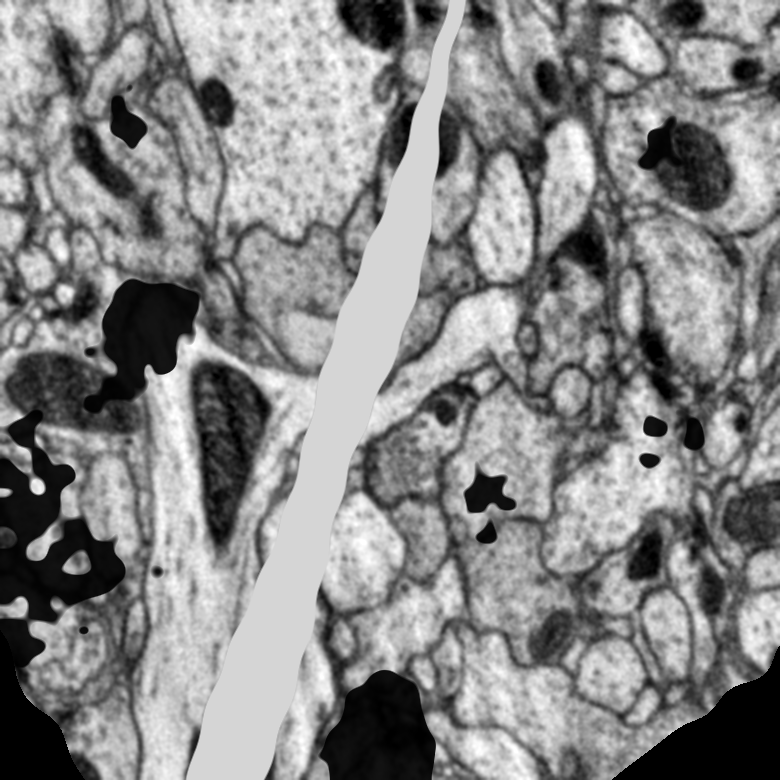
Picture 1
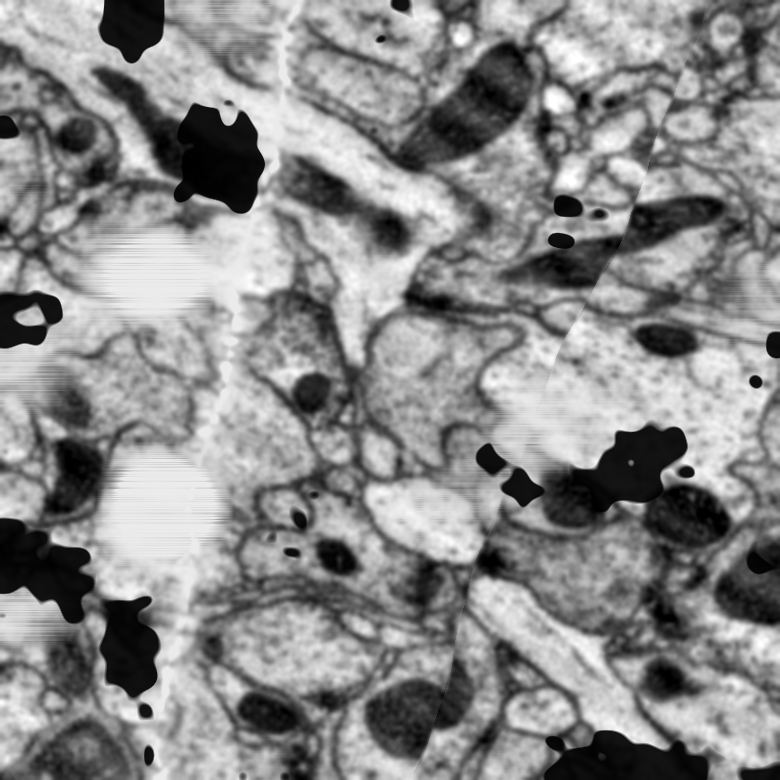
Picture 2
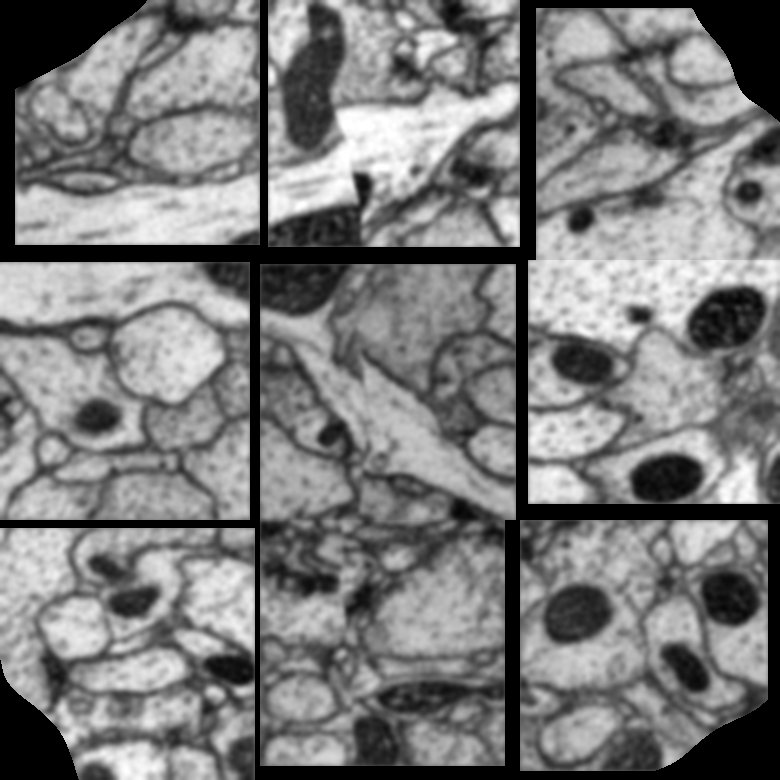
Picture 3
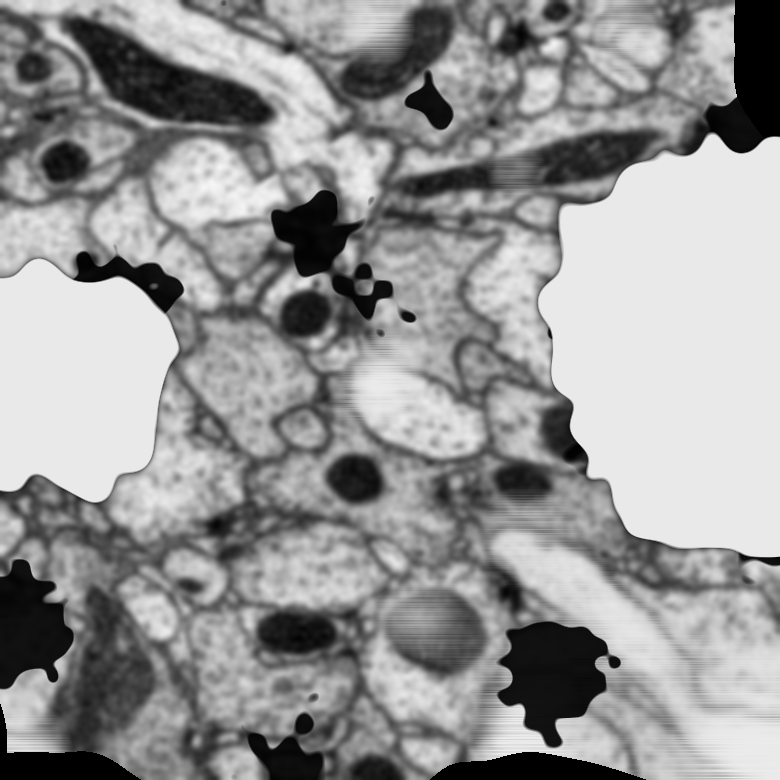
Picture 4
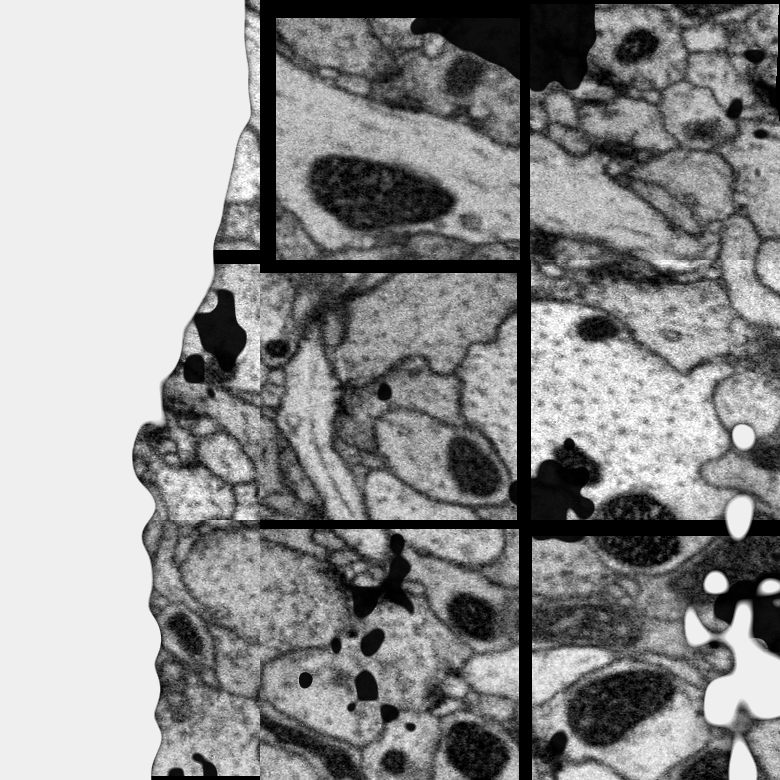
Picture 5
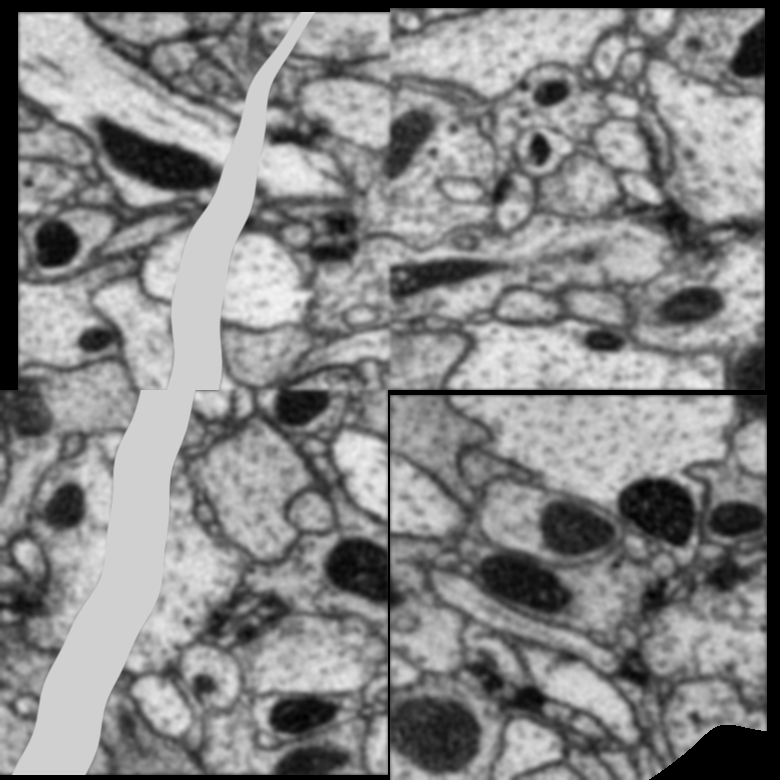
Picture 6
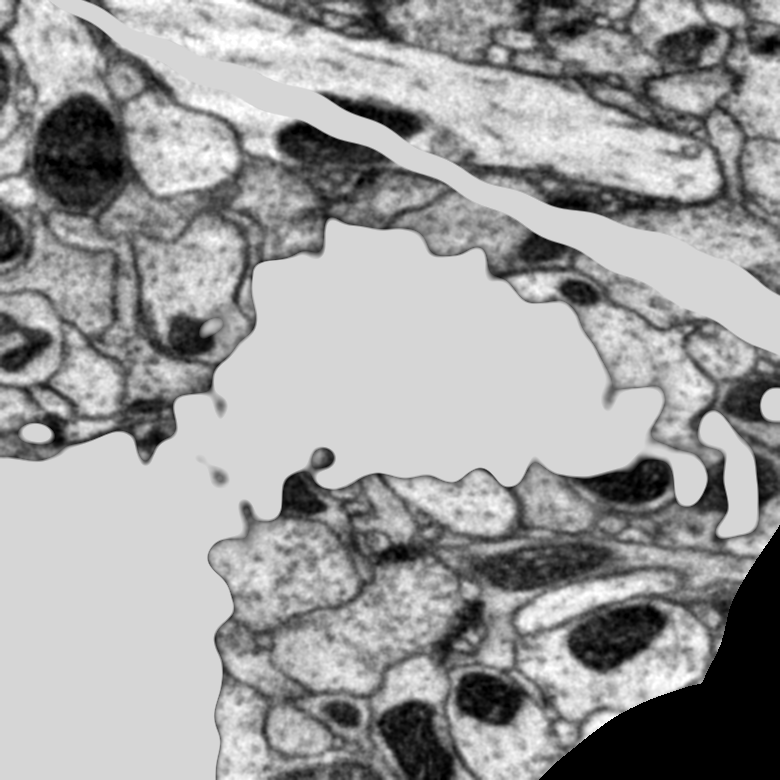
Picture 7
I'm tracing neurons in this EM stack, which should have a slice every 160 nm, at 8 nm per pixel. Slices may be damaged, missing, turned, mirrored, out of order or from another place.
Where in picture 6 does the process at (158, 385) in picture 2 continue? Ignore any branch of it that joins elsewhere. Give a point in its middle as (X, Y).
(44, 399)

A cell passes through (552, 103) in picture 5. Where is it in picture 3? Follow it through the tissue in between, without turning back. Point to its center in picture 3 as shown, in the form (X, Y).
(430, 42)

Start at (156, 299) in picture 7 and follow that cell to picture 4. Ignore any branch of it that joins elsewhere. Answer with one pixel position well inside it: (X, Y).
(249, 376)

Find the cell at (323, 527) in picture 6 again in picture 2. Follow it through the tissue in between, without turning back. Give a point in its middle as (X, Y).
(285, 508)

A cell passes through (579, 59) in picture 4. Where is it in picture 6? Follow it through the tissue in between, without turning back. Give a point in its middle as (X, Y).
(585, 186)

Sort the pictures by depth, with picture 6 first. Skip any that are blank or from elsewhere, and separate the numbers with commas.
6, 4, 2, 1, 3, 5, 7

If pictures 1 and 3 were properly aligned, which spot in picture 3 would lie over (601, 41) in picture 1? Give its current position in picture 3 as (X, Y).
(695, 526)

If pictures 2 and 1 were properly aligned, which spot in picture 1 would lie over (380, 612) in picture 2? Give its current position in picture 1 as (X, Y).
(616, 249)

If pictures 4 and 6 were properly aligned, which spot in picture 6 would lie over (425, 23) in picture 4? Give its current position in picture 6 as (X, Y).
(426, 104)

